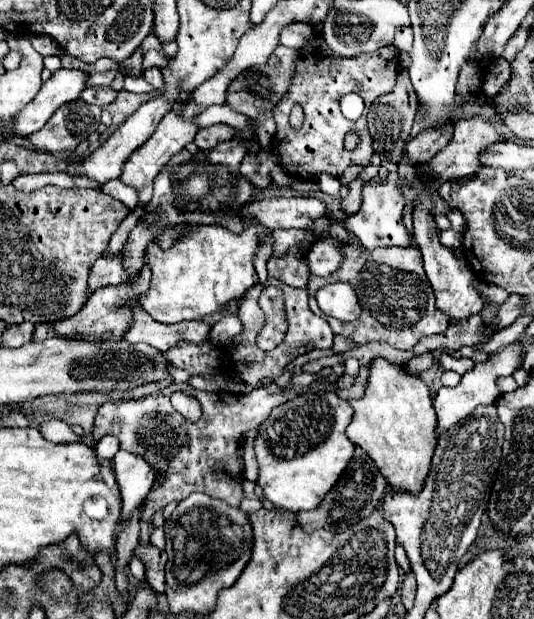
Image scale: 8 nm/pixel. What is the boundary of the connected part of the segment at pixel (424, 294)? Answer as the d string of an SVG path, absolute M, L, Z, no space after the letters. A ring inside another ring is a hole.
M344 244L344 262L342 266L328 278L310 276L308 294L310 294L310 310L322 316L316 306L316 292L334 282L348 282L358 294L362 316L356 322L338 322L328 318L334 334L342 334L356 344L368 344L374 340L388 342L394 348L408 350L420 338L440 334L450 326L448 314L436 308L434 292L428 282L428 276L422 268L422 254L418 248L376 248L376 250L358 250L352 244Z

